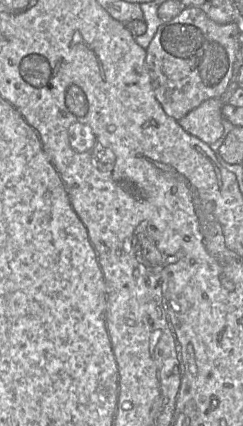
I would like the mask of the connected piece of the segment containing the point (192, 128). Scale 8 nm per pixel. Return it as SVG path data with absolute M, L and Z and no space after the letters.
M219 98L207 99L177 122L189 134L213 144L223 135L223 105Z

